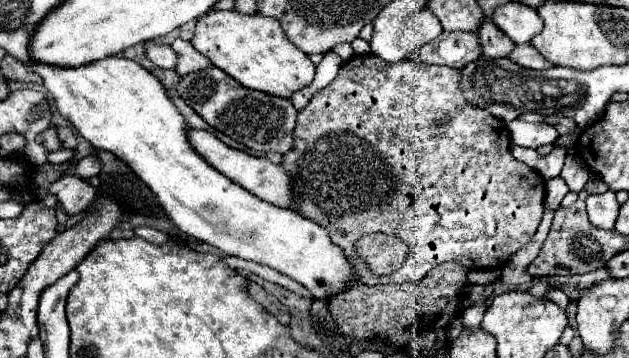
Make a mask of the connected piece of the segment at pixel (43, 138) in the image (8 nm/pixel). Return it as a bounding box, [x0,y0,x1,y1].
[36,126,62,152]

